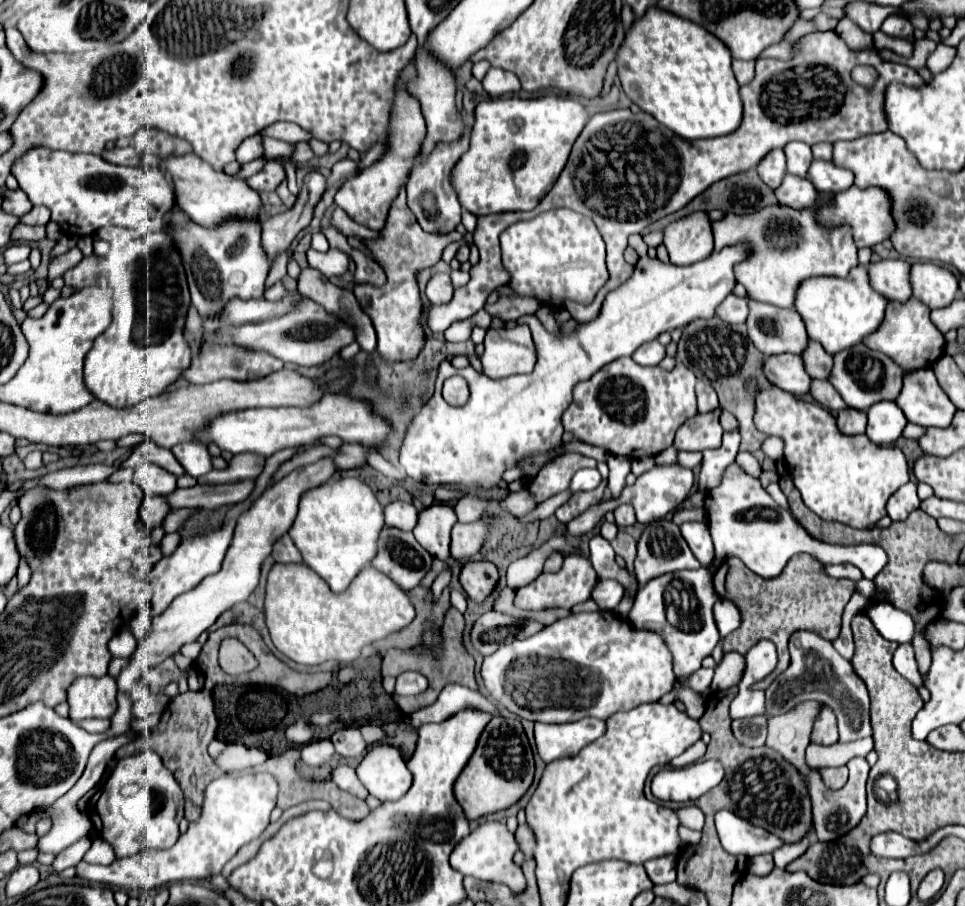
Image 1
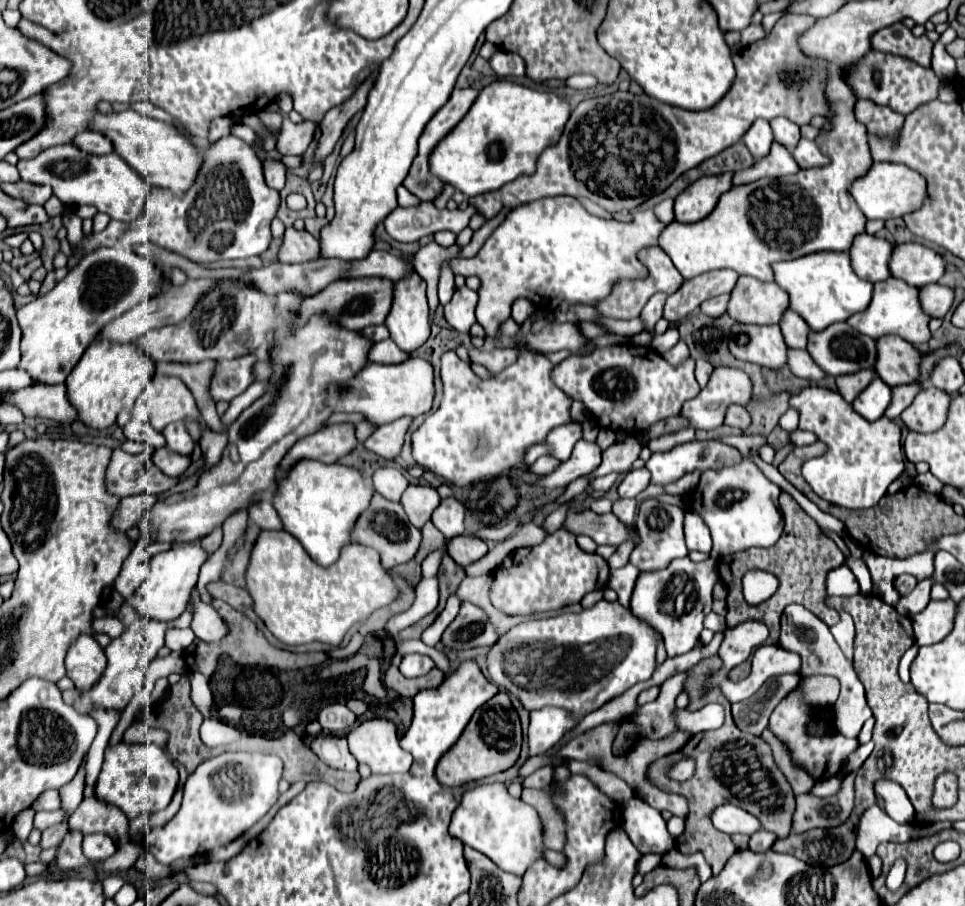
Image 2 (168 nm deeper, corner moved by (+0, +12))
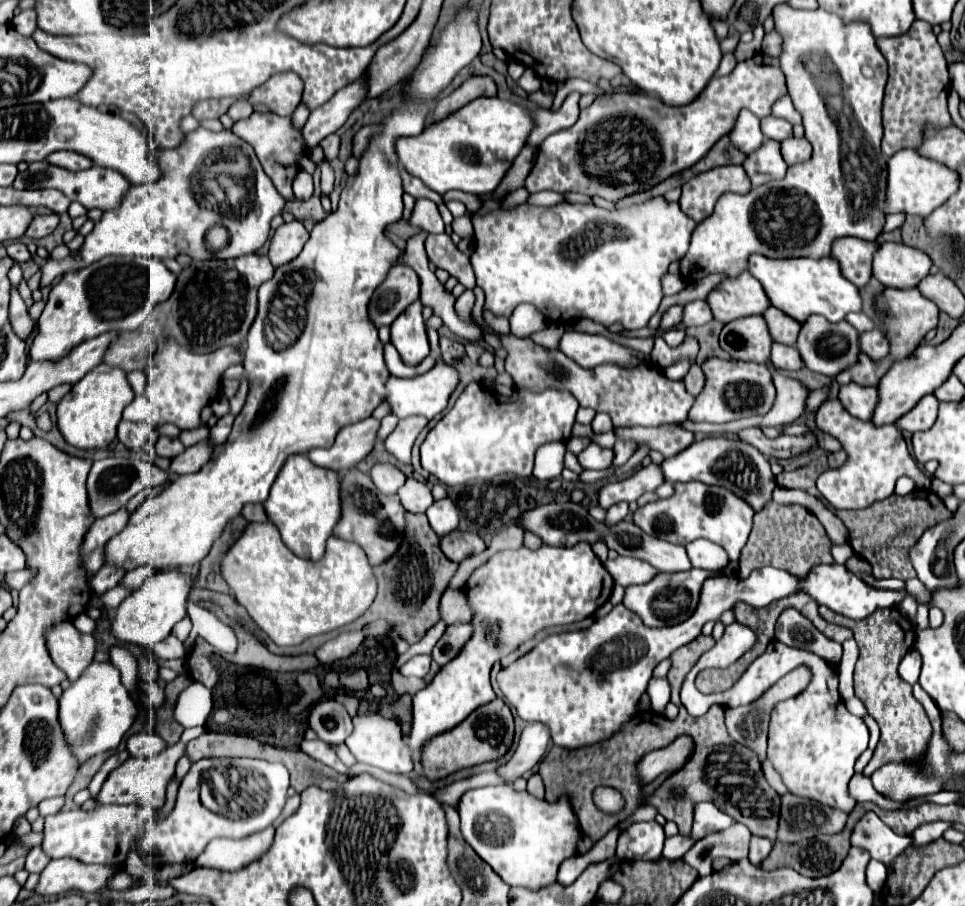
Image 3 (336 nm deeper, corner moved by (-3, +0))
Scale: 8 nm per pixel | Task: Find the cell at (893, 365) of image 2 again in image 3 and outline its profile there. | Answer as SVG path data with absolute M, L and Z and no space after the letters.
M877 328L871 330L871 332L861 332L861 334L859 334L859 348L861 348L865 354L869 354L871 358L875 358L875 360L877 360L877 356L879 356L879 360L881 360L881 358L887 356L887 352L889 352L887 338L885 338Z

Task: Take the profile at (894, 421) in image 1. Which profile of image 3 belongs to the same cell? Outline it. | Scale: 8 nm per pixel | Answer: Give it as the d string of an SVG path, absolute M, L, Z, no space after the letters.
M847 384L839 388L839 400L845 406L845 410L859 418L859 420L871 420L873 410L877 406L877 388L875 386L859 386L859 384Z

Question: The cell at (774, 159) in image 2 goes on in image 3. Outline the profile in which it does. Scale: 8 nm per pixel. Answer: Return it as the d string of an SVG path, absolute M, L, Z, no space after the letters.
M765 140L759 152L751 152L743 162L753 186L759 186L769 180L779 180L787 172L787 164L781 156L781 146L777 140Z

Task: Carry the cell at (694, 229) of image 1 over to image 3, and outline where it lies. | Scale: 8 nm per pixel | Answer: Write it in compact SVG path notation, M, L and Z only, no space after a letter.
M729 164L723 168L711 168L711 172L701 172L699 176L693 176L689 182L685 182L679 204L685 214L689 214L695 222L701 222L711 216L721 194L747 194L749 190L751 180L743 166Z

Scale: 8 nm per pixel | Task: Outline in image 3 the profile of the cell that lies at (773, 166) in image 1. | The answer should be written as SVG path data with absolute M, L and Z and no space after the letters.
M743 108L735 120L735 128L731 128L731 132L729 132L729 140L735 148L739 148L745 154L755 152L765 140L763 132L759 128L759 118L753 112Z

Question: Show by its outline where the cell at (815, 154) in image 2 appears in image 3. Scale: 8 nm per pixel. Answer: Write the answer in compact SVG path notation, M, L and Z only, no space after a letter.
M795 136L791 140L783 140L781 142L781 156L789 166L805 162L811 158L811 144L805 138L795 138Z

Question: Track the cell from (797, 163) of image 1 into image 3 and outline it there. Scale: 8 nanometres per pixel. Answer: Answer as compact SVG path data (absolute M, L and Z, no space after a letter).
M765 116L765 118L761 120L761 130L763 130L765 138L773 138L773 140L777 140L777 142L793 136L791 124L789 124L787 120L775 118L775 116Z

